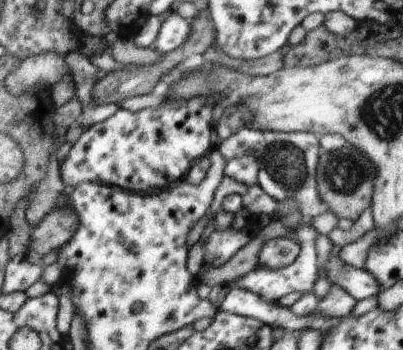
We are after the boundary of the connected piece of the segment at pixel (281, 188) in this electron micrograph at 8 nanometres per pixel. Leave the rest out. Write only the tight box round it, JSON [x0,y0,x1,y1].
[215,128,327,222]

